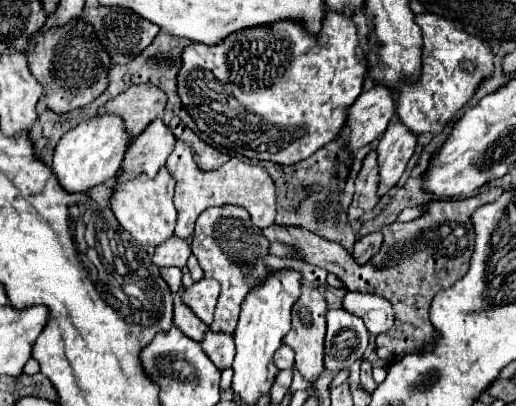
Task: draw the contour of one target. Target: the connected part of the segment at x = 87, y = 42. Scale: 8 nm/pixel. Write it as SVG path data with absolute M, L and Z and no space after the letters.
M80 19L70 21L64 27L52 27L44 35L30 39L28 65L36 81L44 87L40 101L54 113L68 113L92 103L108 85L106 71L110 67L110 57L102 49L92 27Z

